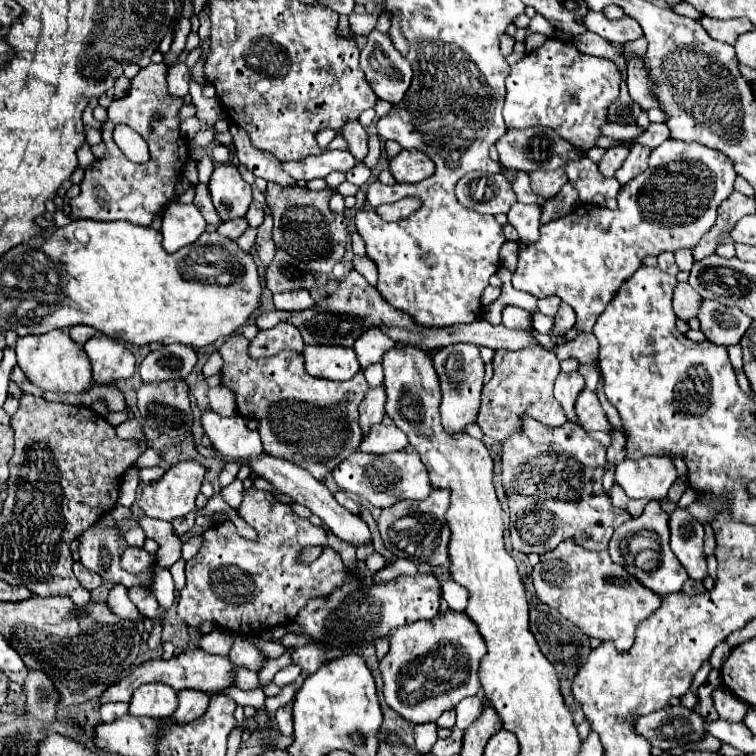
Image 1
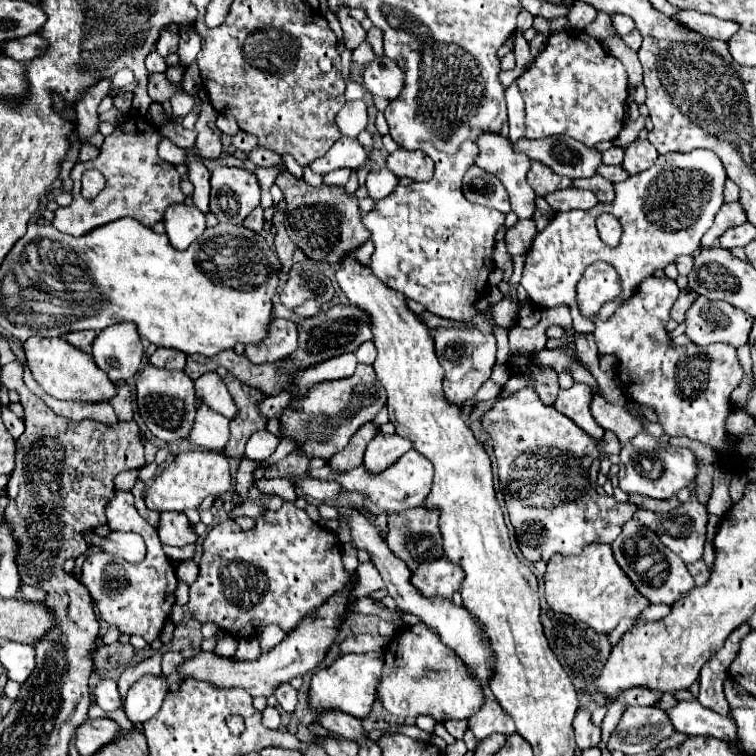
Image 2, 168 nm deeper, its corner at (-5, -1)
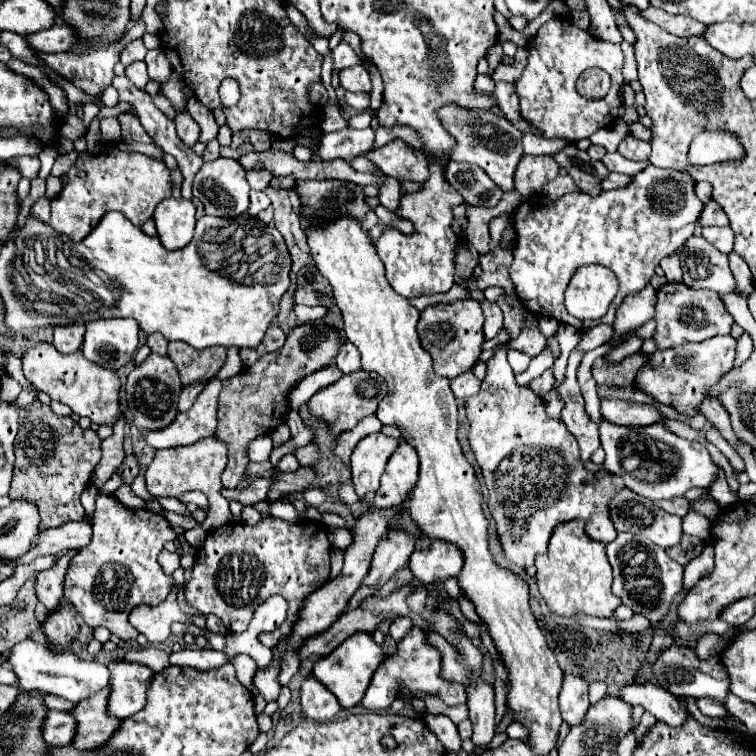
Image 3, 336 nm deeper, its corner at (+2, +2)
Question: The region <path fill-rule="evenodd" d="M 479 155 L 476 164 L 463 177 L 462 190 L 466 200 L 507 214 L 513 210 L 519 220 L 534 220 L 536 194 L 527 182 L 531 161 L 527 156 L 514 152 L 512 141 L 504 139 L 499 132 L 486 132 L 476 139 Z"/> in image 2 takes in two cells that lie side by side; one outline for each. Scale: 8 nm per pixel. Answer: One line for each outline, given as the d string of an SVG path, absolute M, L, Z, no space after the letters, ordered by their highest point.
M486 132L476 139L476 146L479 147L479 155L476 164L480 169L493 174L499 182L504 185L507 190L508 199L511 208L517 214L519 220L534 220L533 214L536 210L536 194L527 182L527 173L529 171L531 161L527 156L514 152L512 141L504 139L499 132Z
M473 165L462 182L463 195L473 204L483 205L507 214L512 211L507 190L493 174Z

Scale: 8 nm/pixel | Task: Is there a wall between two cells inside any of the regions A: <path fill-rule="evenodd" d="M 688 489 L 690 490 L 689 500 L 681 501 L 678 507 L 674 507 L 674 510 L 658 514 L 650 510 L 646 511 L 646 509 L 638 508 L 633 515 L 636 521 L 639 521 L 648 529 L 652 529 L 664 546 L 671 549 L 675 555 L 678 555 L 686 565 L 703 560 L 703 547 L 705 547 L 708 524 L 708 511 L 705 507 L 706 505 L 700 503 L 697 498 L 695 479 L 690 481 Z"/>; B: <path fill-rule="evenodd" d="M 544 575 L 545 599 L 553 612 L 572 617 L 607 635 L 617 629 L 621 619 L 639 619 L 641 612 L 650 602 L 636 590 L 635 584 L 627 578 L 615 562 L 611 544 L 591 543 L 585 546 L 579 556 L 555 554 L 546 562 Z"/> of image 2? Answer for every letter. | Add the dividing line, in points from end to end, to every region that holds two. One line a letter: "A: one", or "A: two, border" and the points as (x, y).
A: one
B: one

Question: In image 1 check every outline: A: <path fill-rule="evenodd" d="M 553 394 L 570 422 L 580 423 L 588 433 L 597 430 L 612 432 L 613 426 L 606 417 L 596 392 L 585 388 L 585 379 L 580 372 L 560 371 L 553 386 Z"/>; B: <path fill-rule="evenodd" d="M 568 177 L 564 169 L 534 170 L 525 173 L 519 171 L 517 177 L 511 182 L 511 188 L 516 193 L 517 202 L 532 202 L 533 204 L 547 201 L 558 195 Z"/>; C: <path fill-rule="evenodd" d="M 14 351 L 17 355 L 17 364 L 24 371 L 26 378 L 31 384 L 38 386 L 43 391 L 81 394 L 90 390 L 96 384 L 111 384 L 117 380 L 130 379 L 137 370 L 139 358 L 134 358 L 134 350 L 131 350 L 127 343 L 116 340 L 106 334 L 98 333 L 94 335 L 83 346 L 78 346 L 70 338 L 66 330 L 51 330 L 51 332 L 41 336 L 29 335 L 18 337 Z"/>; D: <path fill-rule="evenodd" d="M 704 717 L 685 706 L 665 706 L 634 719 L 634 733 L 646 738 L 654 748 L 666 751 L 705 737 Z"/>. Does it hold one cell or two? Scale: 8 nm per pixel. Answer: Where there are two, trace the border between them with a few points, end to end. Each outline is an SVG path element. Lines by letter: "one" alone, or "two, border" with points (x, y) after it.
A: two, border (585, 389), (577, 396), (573, 406), (578, 422)
B: two, border (529, 173), (529, 185), (540, 200)
C: two, border (83, 346), (82, 349), (89, 360), (94, 382)
D: one

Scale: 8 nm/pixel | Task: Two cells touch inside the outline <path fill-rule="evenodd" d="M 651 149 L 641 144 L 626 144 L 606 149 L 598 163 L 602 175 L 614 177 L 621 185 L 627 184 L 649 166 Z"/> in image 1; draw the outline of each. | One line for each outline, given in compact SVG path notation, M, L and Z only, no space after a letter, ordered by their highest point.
M626 143L618 147L606 149L604 156L602 156L598 163L598 169L601 169L602 175L607 178L613 177L616 170L620 168L620 165L628 157L628 153L629 147Z
M628 144L629 153L624 163L616 170L614 178L620 182L621 185L627 184L630 180L637 177L649 166L649 156L651 149L646 145Z

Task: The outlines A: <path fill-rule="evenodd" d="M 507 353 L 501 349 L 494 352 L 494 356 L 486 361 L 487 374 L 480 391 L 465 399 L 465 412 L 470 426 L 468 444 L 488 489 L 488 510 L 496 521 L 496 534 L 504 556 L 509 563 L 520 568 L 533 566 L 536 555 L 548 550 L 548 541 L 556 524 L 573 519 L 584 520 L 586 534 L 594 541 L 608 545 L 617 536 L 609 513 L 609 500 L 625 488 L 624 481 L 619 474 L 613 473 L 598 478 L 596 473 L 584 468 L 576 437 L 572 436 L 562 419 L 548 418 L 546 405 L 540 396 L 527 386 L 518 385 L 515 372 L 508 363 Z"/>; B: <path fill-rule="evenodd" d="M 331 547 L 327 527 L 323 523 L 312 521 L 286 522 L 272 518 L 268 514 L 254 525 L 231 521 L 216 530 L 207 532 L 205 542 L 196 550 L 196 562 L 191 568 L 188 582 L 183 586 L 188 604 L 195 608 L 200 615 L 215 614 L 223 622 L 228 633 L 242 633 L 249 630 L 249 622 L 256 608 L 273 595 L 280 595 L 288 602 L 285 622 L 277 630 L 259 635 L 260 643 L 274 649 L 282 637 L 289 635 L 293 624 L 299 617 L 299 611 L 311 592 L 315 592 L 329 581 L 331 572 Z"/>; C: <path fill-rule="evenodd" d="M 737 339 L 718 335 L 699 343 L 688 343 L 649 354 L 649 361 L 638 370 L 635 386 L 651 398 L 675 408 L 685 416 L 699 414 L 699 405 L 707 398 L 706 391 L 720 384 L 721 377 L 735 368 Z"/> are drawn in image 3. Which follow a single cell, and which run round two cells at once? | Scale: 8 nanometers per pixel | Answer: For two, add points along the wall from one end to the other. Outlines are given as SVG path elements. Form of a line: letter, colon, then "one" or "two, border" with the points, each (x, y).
A: one
B: one
C: one

